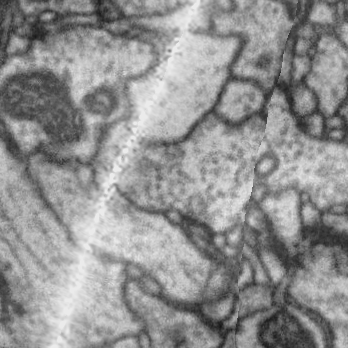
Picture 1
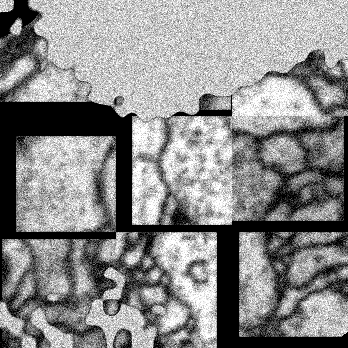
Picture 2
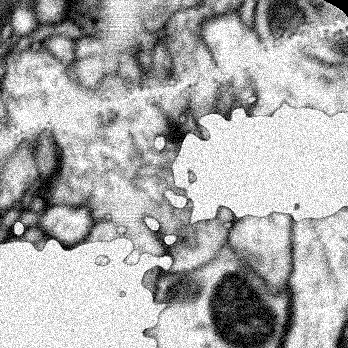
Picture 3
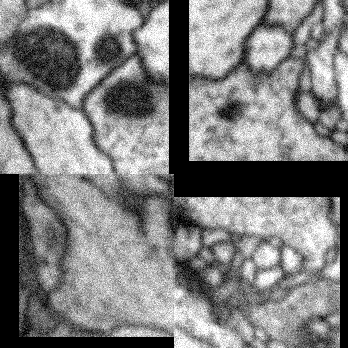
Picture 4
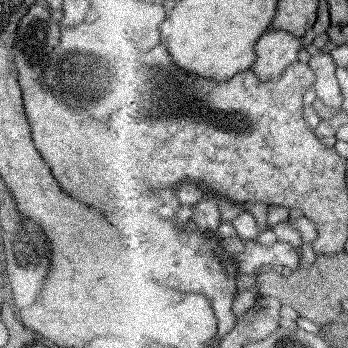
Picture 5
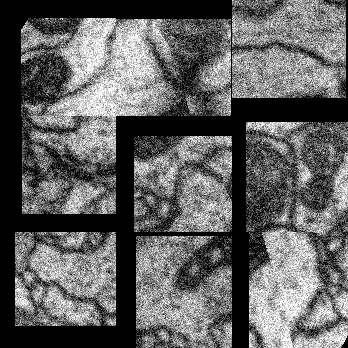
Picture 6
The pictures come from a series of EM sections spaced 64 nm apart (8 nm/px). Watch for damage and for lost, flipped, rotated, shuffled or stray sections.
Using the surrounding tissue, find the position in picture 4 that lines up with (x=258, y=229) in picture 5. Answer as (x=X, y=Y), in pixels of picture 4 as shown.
(x=237, y=255)

